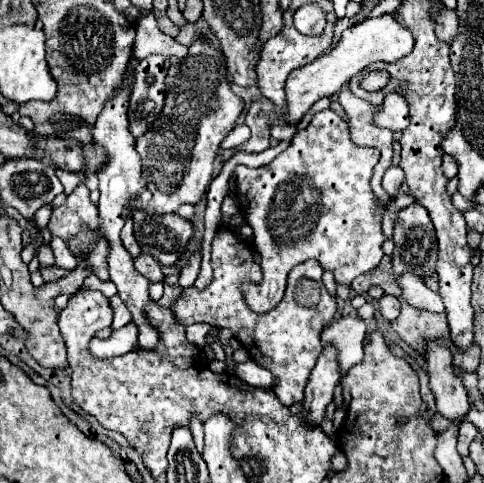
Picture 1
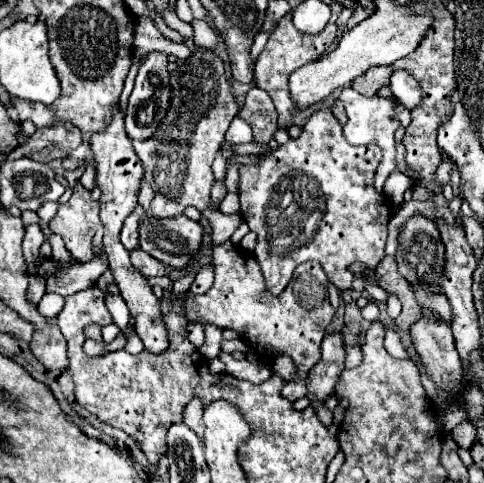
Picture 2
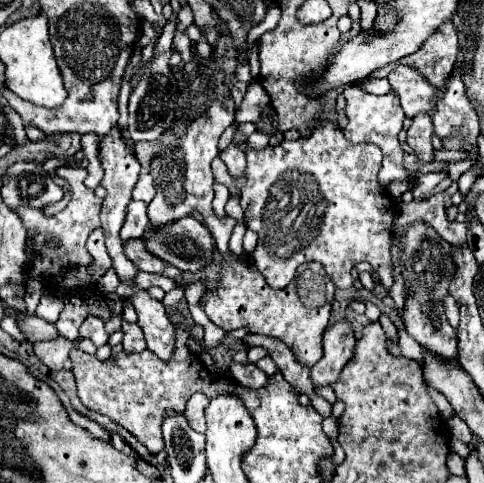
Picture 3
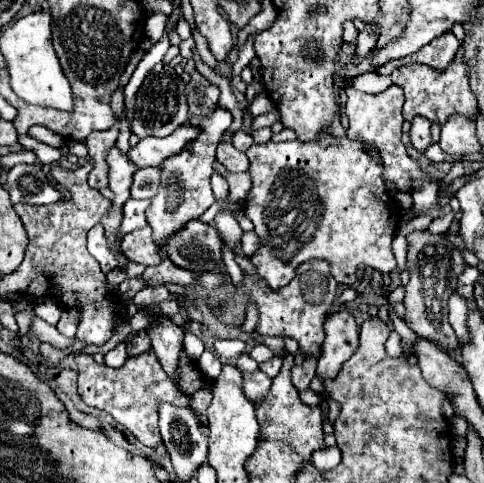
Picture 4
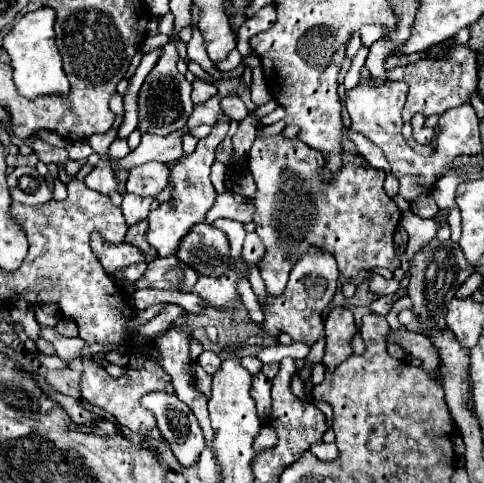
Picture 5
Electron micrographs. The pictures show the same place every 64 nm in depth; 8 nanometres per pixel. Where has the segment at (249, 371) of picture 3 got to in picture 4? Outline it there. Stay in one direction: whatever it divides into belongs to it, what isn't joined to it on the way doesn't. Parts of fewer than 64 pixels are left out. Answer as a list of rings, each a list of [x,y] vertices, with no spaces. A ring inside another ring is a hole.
[[[262,370],[256,372],[244,372],[244,392],[252,402],[260,402],[264,394],[268,394],[268,388],[271,387],[272,378],[268,378]]]

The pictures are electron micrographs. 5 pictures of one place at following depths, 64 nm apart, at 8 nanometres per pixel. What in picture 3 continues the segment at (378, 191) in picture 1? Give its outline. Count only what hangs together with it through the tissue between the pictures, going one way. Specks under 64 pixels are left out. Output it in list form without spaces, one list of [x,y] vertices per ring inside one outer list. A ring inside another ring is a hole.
[[[346,86],[342,94],[346,96],[346,116],[348,116],[348,126],[344,130],[346,140],[350,140],[350,142],[372,142],[384,154],[382,170],[378,174],[380,184],[386,186],[390,182],[410,180],[410,172],[404,168],[404,150],[398,142],[398,132],[402,130],[402,122],[404,122],[404,112],[400,108],[400,96],[396,96],[394,90],[390,90],[384,96],[372,96],[372,94],[362,92],[356,86]]]

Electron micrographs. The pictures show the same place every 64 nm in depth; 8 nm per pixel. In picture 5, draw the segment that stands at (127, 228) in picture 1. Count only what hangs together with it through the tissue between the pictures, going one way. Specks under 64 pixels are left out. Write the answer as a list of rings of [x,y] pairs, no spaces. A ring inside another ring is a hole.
[[[126,192],[124,194],[124,202],[122,202],[122,212],[124,212],[124,218],[128,222],[128,226],[144,220],[150,212],[150,204],[152,204],[154,198],[144,198],[144,196],[136,196],[136,194],[130,194]]]

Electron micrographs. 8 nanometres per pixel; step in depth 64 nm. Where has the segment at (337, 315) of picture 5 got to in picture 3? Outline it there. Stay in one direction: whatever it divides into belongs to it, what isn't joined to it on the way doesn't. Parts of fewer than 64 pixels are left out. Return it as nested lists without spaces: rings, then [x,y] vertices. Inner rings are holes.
[[[340,320],[324,332],[324,356],[312,366],[312,384],[328,386],[338,380],[340,370],[352,358],[356,346],[354,330],[348,320]]]

